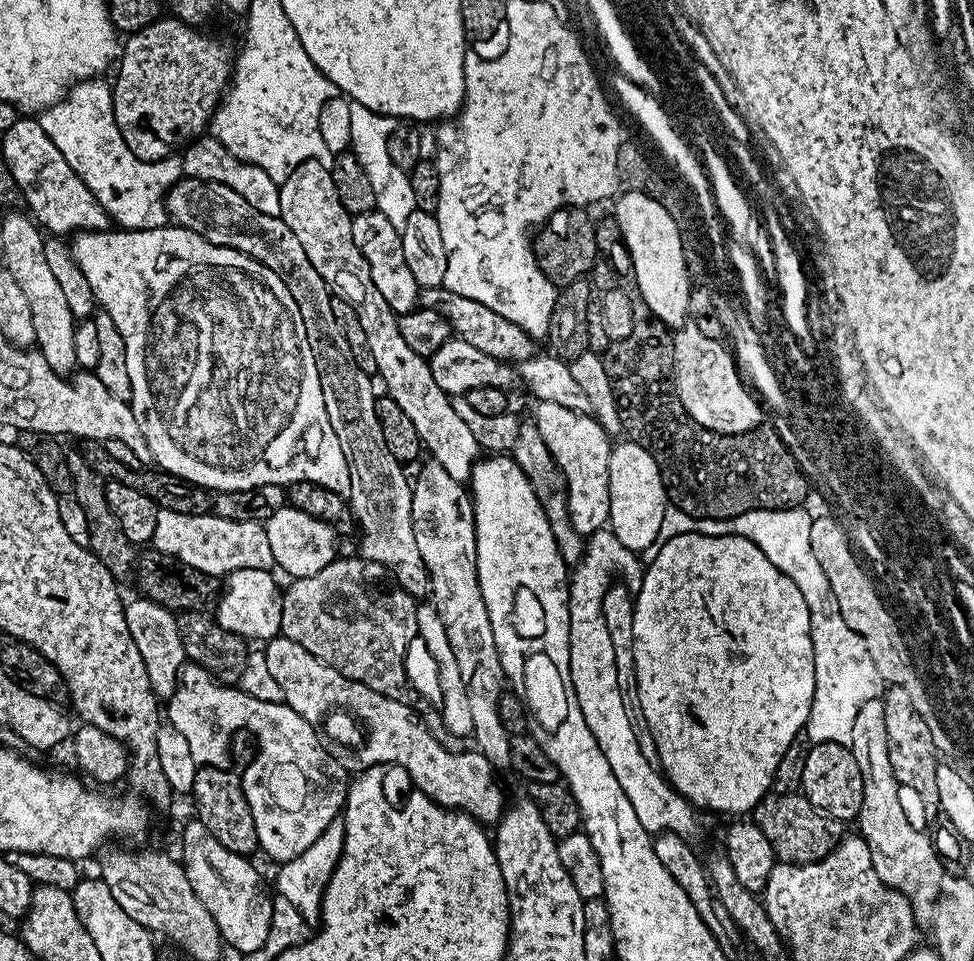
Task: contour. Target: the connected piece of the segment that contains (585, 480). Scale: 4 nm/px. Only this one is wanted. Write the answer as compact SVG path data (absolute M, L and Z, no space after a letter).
M539 401L534 408L534 423L538 434L542 434L542 442L550 450L556 467L564 475L568 487L568 517L572 528L579 536L589 537L594 532L601 531L608 524L610 514L610 454L613 445L609 433L600 436L604 428L596 421L596 417L588 414L585 420L580 420L584 413L575 412L566 406L556 408L558 402Z

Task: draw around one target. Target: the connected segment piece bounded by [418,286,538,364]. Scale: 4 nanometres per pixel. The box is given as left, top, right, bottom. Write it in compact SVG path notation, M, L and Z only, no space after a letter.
M428 287L421 289L419 305L436 311L449 323L451 331L462 341L469 342L470 346L477 347L484 354L490 354L496 360L512 364L521 364L532 360L537 355L537 341L520 326L515 326L508 319L496 314L488 306L460 294L455 294L446 287Z

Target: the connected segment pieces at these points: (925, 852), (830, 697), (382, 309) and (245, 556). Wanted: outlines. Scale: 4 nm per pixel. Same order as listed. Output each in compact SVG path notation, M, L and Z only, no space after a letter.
M870 768L870 780L862 780L862 806L858 817L859 835L864 837L866 846L870 846L870 862L874 862L874 870L878 870L878 878L886 882L894 890L898 890L903 896L912 903L912 912L916 915L917 921L931 921L932 911L936 909L936 899L940 896L940 883L945 878L945 873L940 865L940 856L932 844L932 837L927 831L925 833L920 828L915 828L908 821L908 812L904 809L904 804L900 801L902 789L894 774L884 774L886 784L880 780L880 770L872 774Z
M675 506L665 507L664 517L662 518L662 527L658 529L658 541L663 542L674 538L683 532L705 532L707 536L745 536L750 542L754 542L754 546L758 546L758 550L762 550L762 554L766 554L766 558L770 558L770 562L774 562L774 566L778 566L778 570L782 570L782 574L786 574L786 578L790 578L790 582L794 582L798 586L798 590L802 590L802 598L806 598L806 610L810 610L810 638L814 646L814 702L812 709L808 715L808 723L806 725L806 735L812 744L825 744L826 742L834 742L835 744L851 745L852 735L854 734L854 718L858 718L858 712L862 710L862 706L866 706L866 702L877 699L882 692L882 681L878 674L878 666L874 666L874 658L870 658L870 650L866 650L866 642L862 642L862 638L858 634L854 634L854 630L850 630L850 626L846 626L846 618L842 618L842 610L838 610L838 598L834 598L834 590L830 590L830 578L826 578L826 574L822 570L822 566L818 562L818 558L814 558L814 546L810 546L810 526L814 519L813 513L807 512L807 507L799 508L759 508L758 510L750 510L746 514L738 514L729 520L701 520L699 516L691 516L686 514L680 508Z
M317 160L302 162L279 185L279 189L279 217L302 242L311 266L318 270L325 284L331 286L335 295L356 311L370 346L370 354L377 363L379 379L384 379L388 387L385 388L387 395L398 402L398 406L402 406L402 414L414 422L414 430L418 430L423 449L427 453L432 452L431 459L440 464L450 478L467 481L478 459L474 435L470 434L469 427L454 412L448 393L440 389L438 382L434 382L429 361L406 346L398 330L397 313L393 312L386 298L378 294L366 262L354 246L352 216L344 209L342 202L338 202L338 190L334 188L331 167Z
M163 510L157 511L156 517L158 526L154 526L151 547L157 552L174 557L194 570L205 572L207 576L220 578L234 570L271 569L275 565L276 559L270 550L268 529L263 523L254 520L238 522L211 514L195 516Z

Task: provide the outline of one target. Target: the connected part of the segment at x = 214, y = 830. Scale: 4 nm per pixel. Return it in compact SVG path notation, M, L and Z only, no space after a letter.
M213 764L197 767L190 799L196 803L195 819L200 820L208 833L226 846L226 850L247 857L253 855L252 851L257 851L254 818L240 785L240 777L235 771L232 773L228 768L215 768Z

